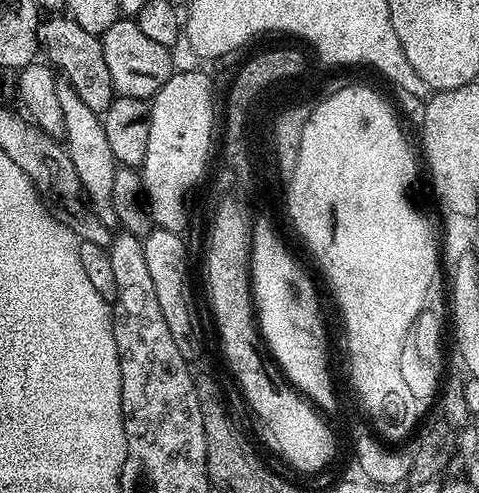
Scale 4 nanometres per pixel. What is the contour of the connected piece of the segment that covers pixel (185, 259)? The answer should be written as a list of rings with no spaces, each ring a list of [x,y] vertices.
[[[155,228],[143,240],[143,245],[151,281],[155,283],[155,296],[159,296],[163,320],[167,320],[167,328],[175,339],[179,352],[183,352],[185,361],[193,364],[201,354],[201,346],[197,343],[197,330],[193,327],[193,306],[185,295],[189,290],[189,250],[183,239],[181,234]]]

